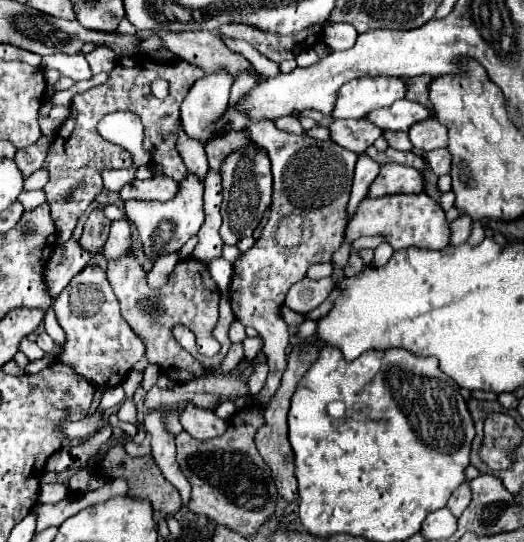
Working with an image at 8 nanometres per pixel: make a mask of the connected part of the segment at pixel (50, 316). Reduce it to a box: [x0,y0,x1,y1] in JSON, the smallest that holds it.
[44,305,65,347]

